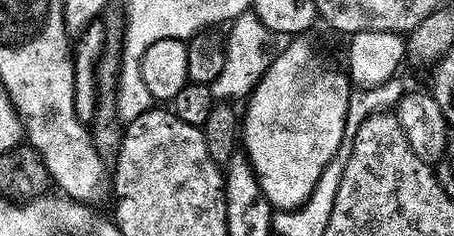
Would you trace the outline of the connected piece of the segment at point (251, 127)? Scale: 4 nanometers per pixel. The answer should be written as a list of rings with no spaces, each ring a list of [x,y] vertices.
[[[293,38],[281,53],[269,61],[269,68],[247,97],[243,108],[243,151],[257,176],[259,186],[274,209],[293,209],[301,206],[315,190],[324,168],[339,150],[344,137],[345,106],[351,81],[344,71],[332,68],[323,57],[317,56],[309,38]]]

